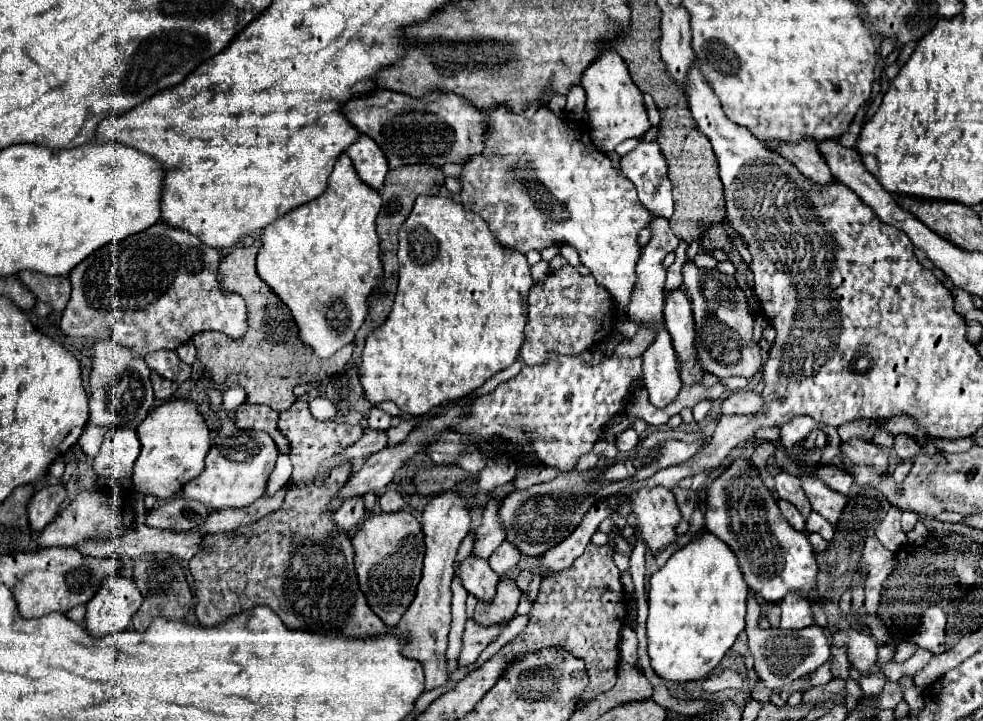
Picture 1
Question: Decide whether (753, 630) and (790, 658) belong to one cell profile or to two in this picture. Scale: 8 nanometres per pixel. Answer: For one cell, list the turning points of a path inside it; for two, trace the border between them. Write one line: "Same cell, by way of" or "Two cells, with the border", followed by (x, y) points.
Same cell, by way of (770, 643)

